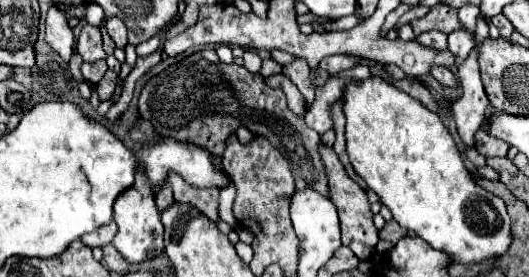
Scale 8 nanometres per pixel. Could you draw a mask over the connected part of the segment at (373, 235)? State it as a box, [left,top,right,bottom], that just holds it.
[319,143,379,261]

